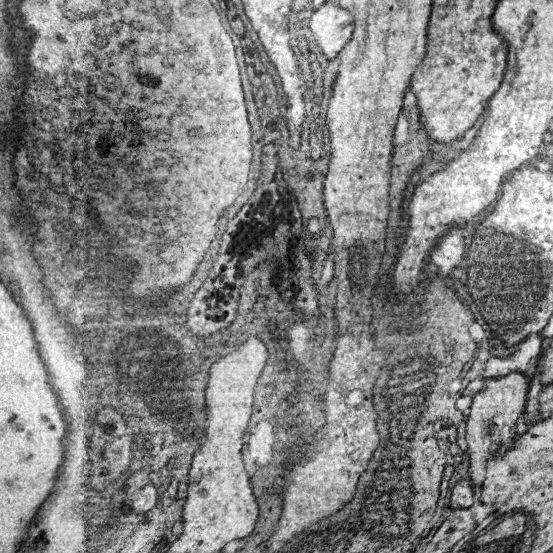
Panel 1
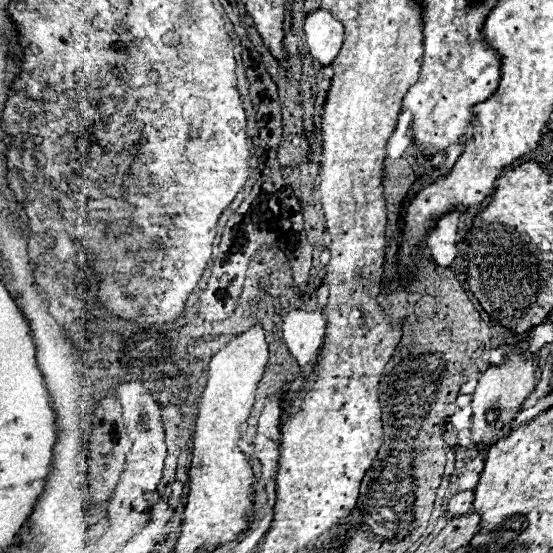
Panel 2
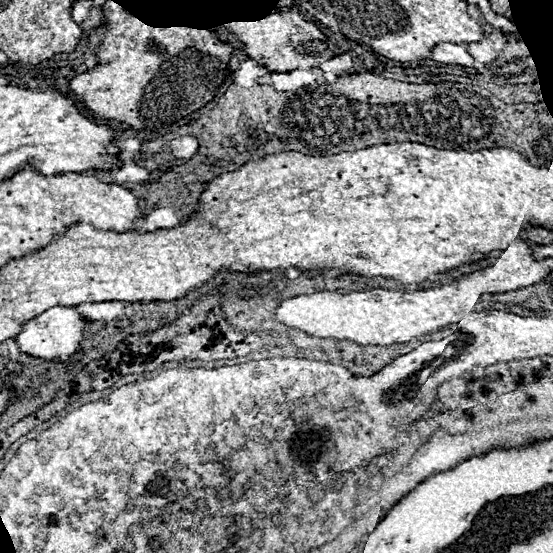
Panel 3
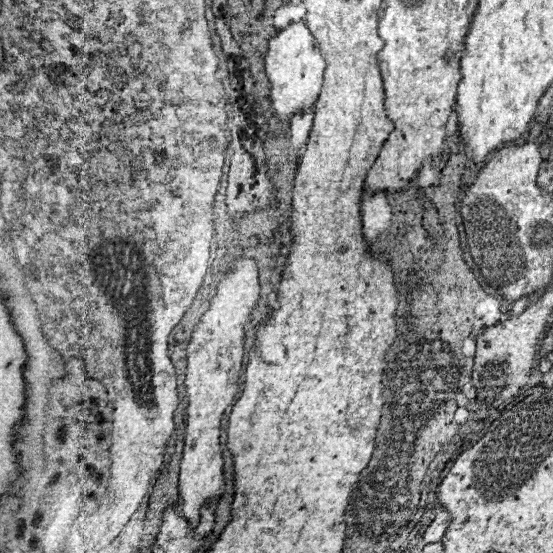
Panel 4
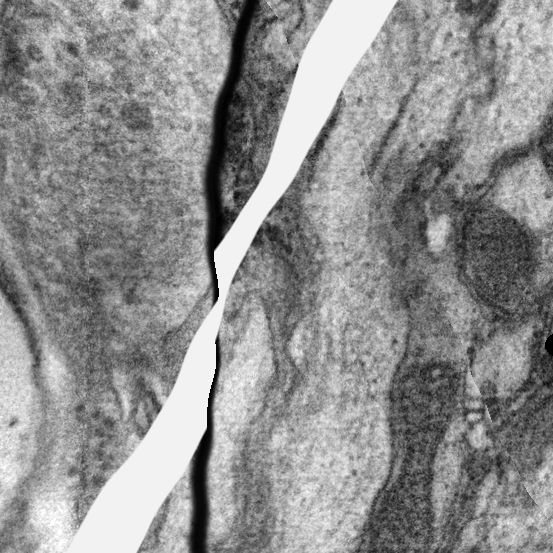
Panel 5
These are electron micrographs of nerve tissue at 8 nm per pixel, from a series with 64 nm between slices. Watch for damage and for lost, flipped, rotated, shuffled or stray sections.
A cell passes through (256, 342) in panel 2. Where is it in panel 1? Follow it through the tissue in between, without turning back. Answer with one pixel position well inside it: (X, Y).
(221, 508)

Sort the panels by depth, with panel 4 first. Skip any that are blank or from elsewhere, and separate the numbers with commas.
4, 3, 5, 2, 1

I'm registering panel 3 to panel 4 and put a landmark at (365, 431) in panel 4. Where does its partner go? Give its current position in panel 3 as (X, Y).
(390, 158)

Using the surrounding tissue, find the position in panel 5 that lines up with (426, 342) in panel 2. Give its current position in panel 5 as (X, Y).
(430, 357)

